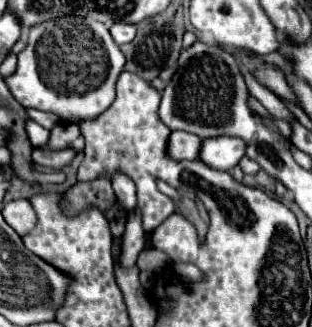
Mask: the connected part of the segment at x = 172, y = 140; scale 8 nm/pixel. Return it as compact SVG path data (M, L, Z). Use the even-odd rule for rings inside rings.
M173 131L167 141L167 157L173 161L191 161L199 155L201 139L187 131Z

